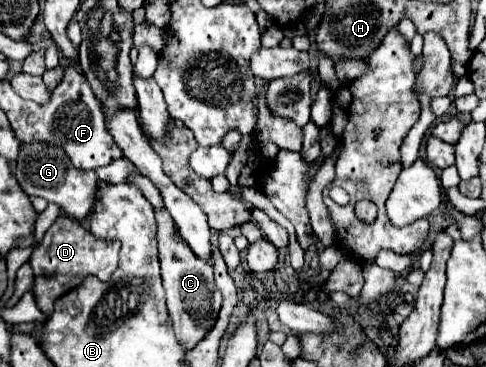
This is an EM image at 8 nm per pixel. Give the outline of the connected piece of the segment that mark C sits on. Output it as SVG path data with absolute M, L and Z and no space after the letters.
M168 211L156 213L158 223L158 251L160 251L160 265L162 265L162 281L166 289L166 303L168 311L172 315L172 325L176 331L176 337L186 349L194 349L200 339L212 329L212 323L216 323L216 315L222 305L222 293L216 289L212 267L206 263L200 263L192 249L176 239L176 225Z

